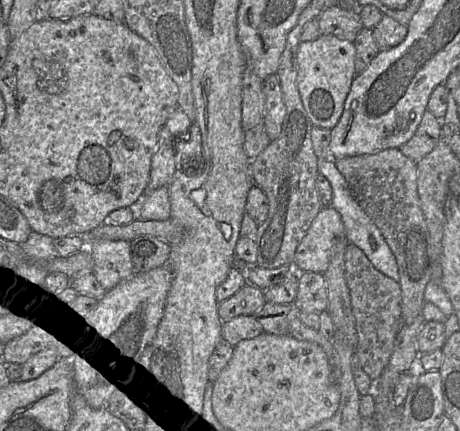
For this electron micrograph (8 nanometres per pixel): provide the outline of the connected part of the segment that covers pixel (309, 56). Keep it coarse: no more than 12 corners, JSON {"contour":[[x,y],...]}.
{"contour":[[353,41],[300,42],[297,87],[315,127],[338,123],[355,71]]}

